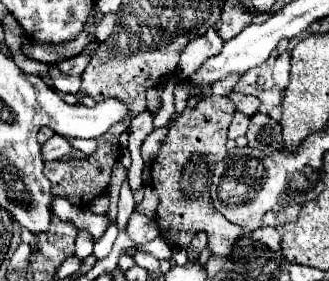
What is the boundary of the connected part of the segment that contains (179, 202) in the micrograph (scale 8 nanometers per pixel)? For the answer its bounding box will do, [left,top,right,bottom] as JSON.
[151,96,247,258]

